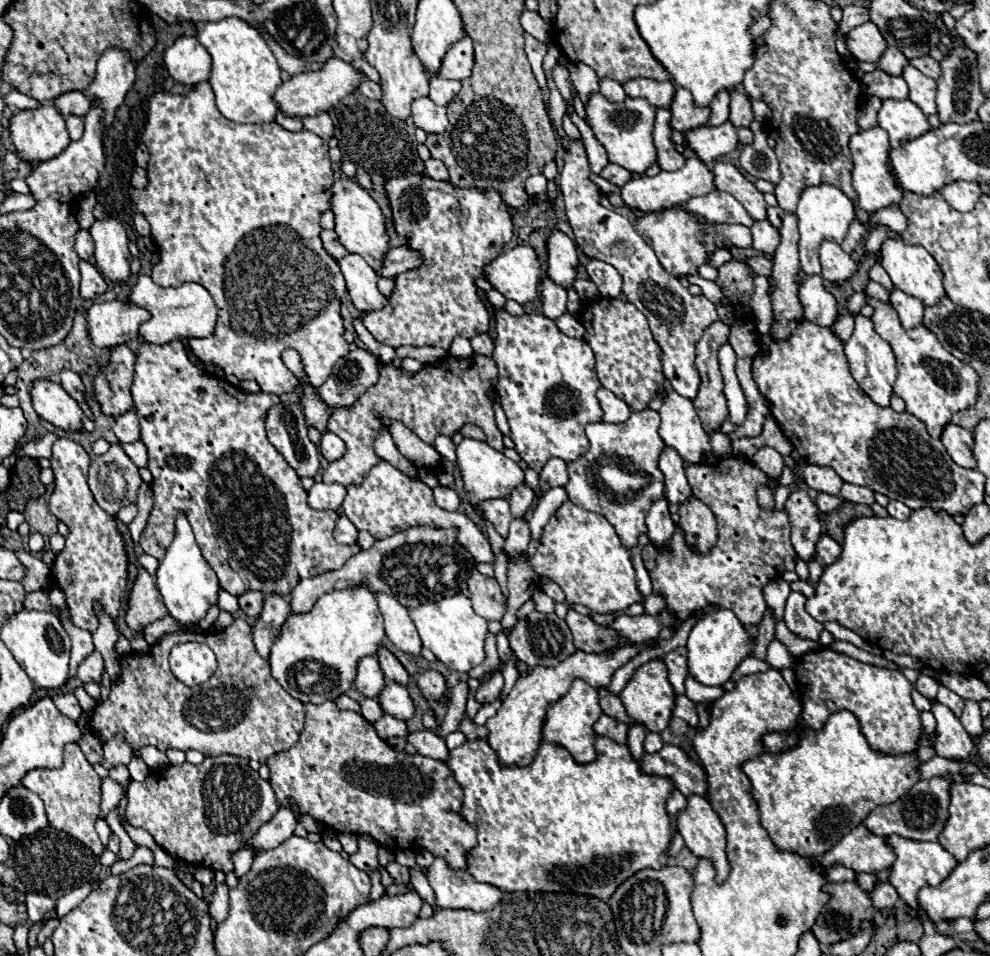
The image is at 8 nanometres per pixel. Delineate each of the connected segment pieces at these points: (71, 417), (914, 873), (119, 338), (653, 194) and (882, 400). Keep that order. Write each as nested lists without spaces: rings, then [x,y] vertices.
[[[36,379],[30,389],[34,411],[48,423],[64,429],[78,431],[82,427],[82,409],[80,405],[62,389],[60,383],[48,379]]]
[[[890,835],[886,837],[886,843],[892,847],[892,851],[896,851],[896,861],[890,867],[890,875],[888,881],[892,883],[892,887],[896,887],[898,895],[910,905],[916,907],[916,895],[922,887],[926,885],[938,885],[944,881],[944,877],[948,877],[952,873],[952,869],[956,867],[956,859],[944,851],[940,847],[940,843],[920,843],[920,841],[912,841],[912,839],[904,839],[900,835]]]
[[[122,301],[94,303],[88,313],[88,337],[96,347],[116,347],[138,335],[138,325],[150,315],[146,309],[124,305]]]
[[[692,157],[678,171],[660,171],[656,177],[644,175],[642,179],[630,179],[622,187],[622,199],[624,199],[626,207],[630,207],[630,209],[640,209],[642,213],[652,213],[652,211],[674,207],[674,205],[682,205],[688,199],[698,197],[698,195],[708,195],[712,189],[714,189],[712,171],[704,163],[700,163],[696,157]]]
[[[856,315],[856,327],[852,337],[848,339],[848,343],[844,345],[844,353],[848,357],[850,363],[850,373],[854,377],[854,381],[860,385],[860,389],[880,407],[888,407],[890,405],[890,395],[892,395],[892,385],[896,381],[896,361],[894,361],[894,353],[892,347],[874,331],[872,321]]]

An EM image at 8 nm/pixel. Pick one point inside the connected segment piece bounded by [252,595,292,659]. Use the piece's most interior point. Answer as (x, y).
(276, 609)

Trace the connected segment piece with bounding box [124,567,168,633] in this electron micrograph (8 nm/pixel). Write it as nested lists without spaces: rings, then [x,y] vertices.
[[[140,567],[138,575],[134,579],[134,585],[130,589],[130,595],[128,595],[128,609],[124,615],[128,627],[132,631],[142,633],[142,629],[148,623],[164,619],[166,615],[168,615],[168,611],[162,605],[154,579],[150,577],[150,573],[144,567]]]

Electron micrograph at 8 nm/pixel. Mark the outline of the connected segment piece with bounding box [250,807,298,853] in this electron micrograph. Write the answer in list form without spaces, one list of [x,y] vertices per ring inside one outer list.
[[[282,807],[264,827],[260,827],[260,831],[250,839],[250,843],[252,843],[252,847],[256,847],[256,853],[278,847],[294,833],[296,823],[298,821],[296,821],[294,813],[286,807]]]

